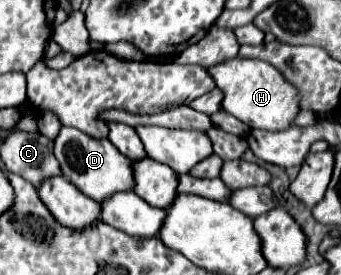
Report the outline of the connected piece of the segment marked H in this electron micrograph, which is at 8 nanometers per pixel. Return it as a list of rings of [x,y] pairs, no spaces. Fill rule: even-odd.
[[[234,57],[232,61],[224,61],[220,65],[212,65],[206,69],[210,77],[214,77],[216,87],[224,93],[222,109],[252,129],[268,129],[282,131],[292,125],[292,119],[298,115],[298,91],[266,61],[260,59],[244,59]]]

